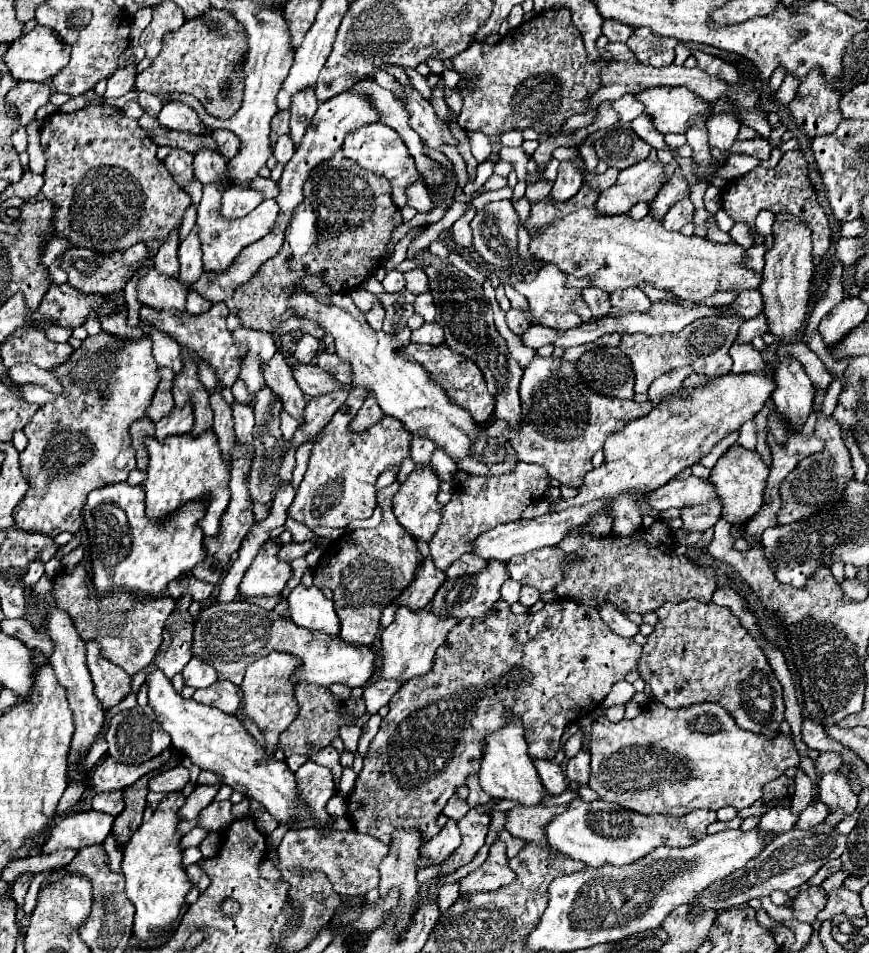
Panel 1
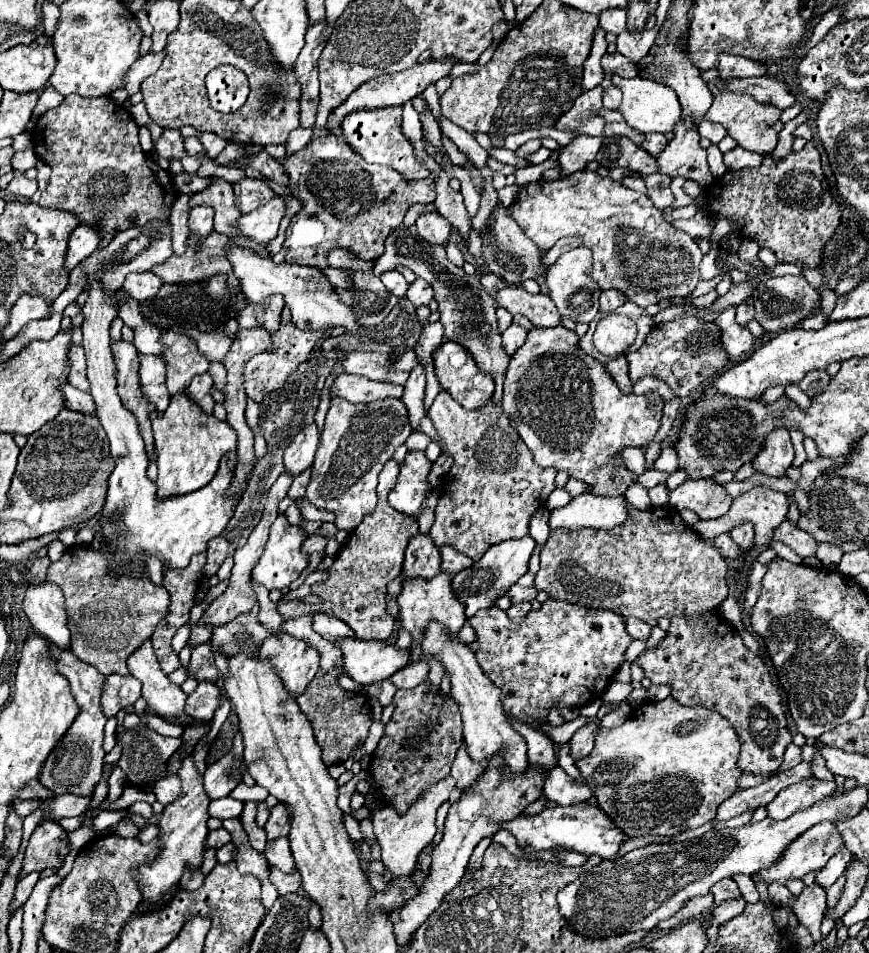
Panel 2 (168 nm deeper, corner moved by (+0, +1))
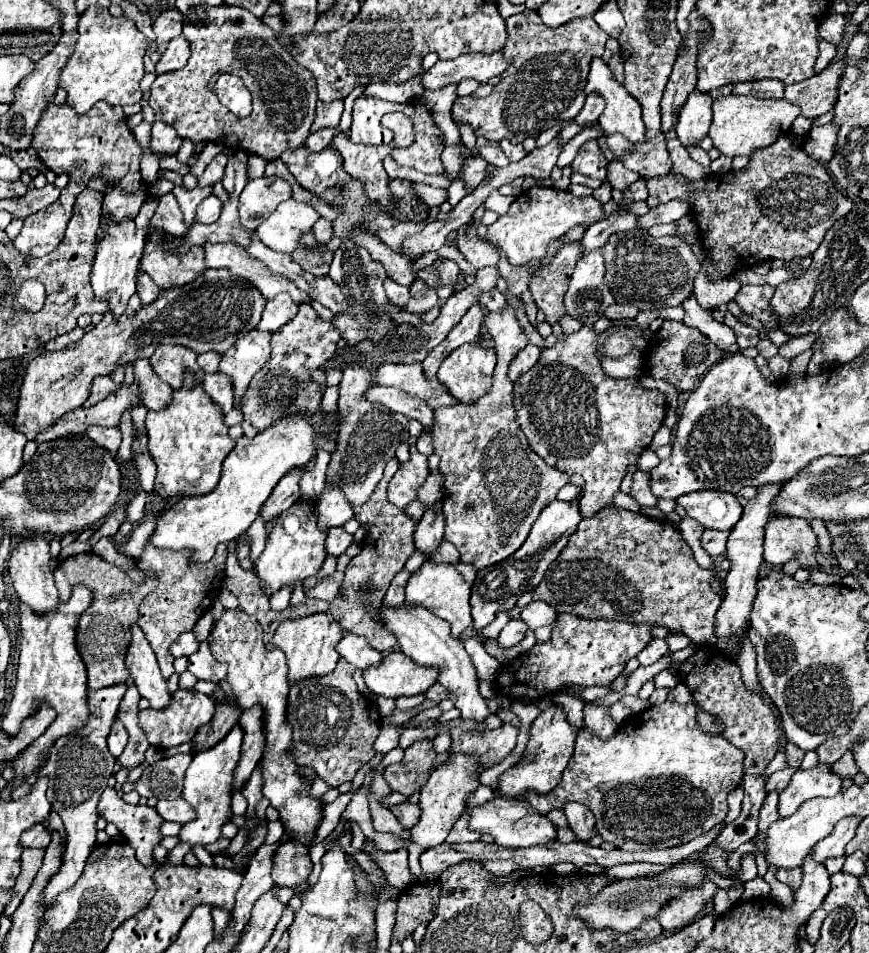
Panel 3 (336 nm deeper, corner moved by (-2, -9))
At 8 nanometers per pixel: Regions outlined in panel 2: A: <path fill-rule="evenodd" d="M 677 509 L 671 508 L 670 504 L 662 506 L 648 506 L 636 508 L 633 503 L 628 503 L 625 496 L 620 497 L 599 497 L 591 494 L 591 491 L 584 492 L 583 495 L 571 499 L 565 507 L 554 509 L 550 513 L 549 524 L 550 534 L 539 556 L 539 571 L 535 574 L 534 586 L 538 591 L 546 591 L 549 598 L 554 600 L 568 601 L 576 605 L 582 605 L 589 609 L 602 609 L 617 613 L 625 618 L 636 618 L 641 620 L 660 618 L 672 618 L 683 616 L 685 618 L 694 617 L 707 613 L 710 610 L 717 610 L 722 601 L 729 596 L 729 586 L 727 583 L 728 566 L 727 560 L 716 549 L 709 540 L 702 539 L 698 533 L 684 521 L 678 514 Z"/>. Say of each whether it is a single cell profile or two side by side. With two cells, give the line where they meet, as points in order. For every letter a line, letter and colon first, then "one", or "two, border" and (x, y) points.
A: two, border (628, 503), (625, 521), (615, 527), (580, 527), (573, 529), (557, 527), (551, 530)

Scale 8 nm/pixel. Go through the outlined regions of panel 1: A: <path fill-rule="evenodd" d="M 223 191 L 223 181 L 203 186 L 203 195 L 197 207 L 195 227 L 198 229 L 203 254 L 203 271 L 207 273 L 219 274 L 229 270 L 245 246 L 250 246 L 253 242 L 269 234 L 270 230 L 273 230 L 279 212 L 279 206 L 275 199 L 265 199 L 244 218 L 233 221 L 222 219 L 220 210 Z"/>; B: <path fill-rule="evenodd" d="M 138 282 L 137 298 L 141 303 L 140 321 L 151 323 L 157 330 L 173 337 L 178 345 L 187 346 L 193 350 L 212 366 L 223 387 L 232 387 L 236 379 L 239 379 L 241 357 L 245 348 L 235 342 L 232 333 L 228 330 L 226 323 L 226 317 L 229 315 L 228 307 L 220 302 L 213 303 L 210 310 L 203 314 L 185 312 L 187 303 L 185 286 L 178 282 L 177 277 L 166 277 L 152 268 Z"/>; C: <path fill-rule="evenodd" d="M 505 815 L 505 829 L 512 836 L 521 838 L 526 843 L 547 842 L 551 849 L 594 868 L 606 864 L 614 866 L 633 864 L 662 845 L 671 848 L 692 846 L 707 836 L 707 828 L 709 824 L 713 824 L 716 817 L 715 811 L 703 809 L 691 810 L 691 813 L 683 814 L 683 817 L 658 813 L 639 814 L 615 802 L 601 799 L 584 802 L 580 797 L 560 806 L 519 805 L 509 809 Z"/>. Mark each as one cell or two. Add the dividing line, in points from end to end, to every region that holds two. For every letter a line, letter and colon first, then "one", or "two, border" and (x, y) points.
A: one
B: two, border (141, 305), (148, 305), (157, 310), (184, 311)
C: two, border (569, 804), (543, 828), (545, 841)

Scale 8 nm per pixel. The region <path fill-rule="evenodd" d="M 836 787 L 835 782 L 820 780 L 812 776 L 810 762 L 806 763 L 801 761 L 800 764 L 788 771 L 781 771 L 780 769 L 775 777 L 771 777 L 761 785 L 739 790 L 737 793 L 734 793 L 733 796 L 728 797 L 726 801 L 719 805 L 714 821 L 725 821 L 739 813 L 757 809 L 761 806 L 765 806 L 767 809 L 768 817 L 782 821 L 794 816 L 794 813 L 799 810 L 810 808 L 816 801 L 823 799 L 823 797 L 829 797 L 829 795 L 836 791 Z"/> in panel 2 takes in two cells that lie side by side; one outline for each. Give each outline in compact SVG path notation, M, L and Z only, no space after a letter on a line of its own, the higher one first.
M801 761L800 764L788 771L781 771L780 769L775 777L771 777L761 785L739 790L733 796L728 797L726 801L719 805L714 821L725 821L744 811L765 806L782 789L799 783L799 781L809 776L812 776L810 762Z
M815 776L785 787L765 805L768 817L782 821L794 816L799 810L810 808L816 801L829 797L836 791L836 783L820 780Z

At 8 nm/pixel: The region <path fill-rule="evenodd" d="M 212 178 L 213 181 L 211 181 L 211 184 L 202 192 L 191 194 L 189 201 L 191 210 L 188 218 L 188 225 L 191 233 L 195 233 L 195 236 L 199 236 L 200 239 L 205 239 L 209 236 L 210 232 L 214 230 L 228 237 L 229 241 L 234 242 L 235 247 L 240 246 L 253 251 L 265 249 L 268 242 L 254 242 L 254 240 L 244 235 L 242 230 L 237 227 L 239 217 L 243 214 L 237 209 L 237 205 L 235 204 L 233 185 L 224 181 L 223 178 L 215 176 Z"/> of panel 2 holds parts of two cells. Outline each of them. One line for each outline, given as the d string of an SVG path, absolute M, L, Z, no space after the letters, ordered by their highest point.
M212 177L213 181L202 192L191 194L190 208L197 205L210 205L215 209L213 230L228 237L235 247L240 246L253 251L261 251L267 247L268 242L254 242L244 235L237 227L239 217L243 214L235 204L233 185L220 177Z
M197 205L191 208L188 218L188 225L191 233L205 239L213 230L215 209L210 205Z

